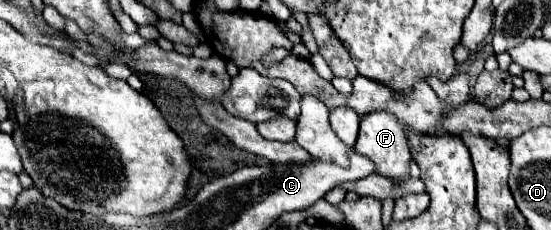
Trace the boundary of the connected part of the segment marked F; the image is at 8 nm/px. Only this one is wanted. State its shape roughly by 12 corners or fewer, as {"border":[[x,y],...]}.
{"border":[[390,113],[360,119],[356,151],[402,179],[414,129]]}

